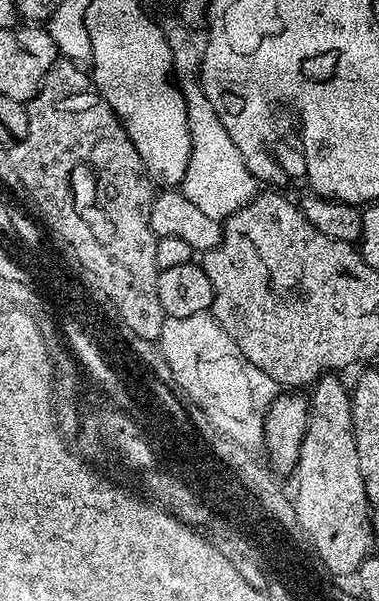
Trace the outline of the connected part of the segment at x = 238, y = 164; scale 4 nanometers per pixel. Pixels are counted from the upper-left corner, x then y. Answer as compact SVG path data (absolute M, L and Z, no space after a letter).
M173 19L164 24L163 30L171 45L173 77L185 98L191 133L191 157L179 190L185 194L187 201L192 201L201 212L207 213L207 217L224 221L252 201L254 195L258 194L259 181L245 164L243 153L239 153L235 141L231 141L231 133L223 129L223 121L219 121L215 105L207 101L207 93L201 88L199 68L203 47L199 39L197 43L196 37L193 36L196 34Z

